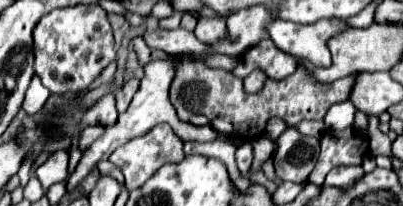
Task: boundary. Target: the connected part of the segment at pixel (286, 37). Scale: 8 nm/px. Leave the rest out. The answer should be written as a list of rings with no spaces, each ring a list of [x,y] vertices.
[[[273,21],[267,25],[269,39],[279,47],[283,53],[289,53],[299,59],[307,59],[317,67],[331,65],[331,53],[327,51],[327,37],[347,29],[343,21],[319,21],[313,25],[301,23],[287,23],[287,21]]]

